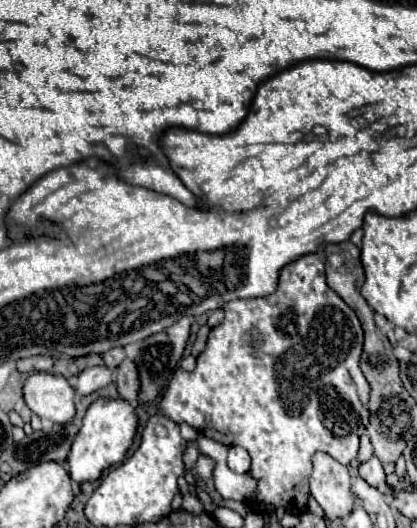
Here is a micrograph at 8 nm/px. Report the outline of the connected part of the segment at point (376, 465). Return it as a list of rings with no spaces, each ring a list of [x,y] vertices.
[[[374,455],[372,459],[368,459],[368,461],[360,463],[358,471],[360,471],[360,477],[362,477],[362,479],[366,479],[366,481],[368,481],[370,485],[374,485],[374,487],[382,487],[382,485],[384,485],[384,481],[386,481],[386,475],[384,475],[382,463],[378,461],[378,457],[376,457],[376,455]]]

